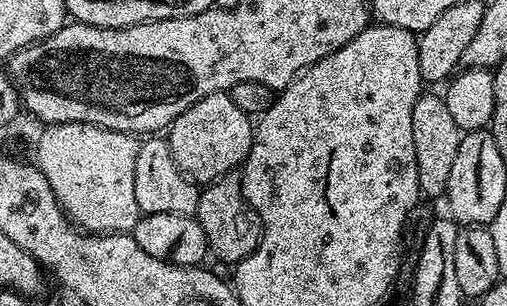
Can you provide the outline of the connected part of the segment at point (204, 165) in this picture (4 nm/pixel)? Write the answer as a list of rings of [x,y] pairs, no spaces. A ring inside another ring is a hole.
[[[221,91],[184,109],[184,113],[180,113],[180,117],[176,117],[176,121],[168,128],[168,142],[176,165],[187,179],[205,185],[213,183],[222,175],[231,174],[245,164],[252,149],[254,128],[251,116],[240,113],[239,107],[232,102],[232,97]]]

